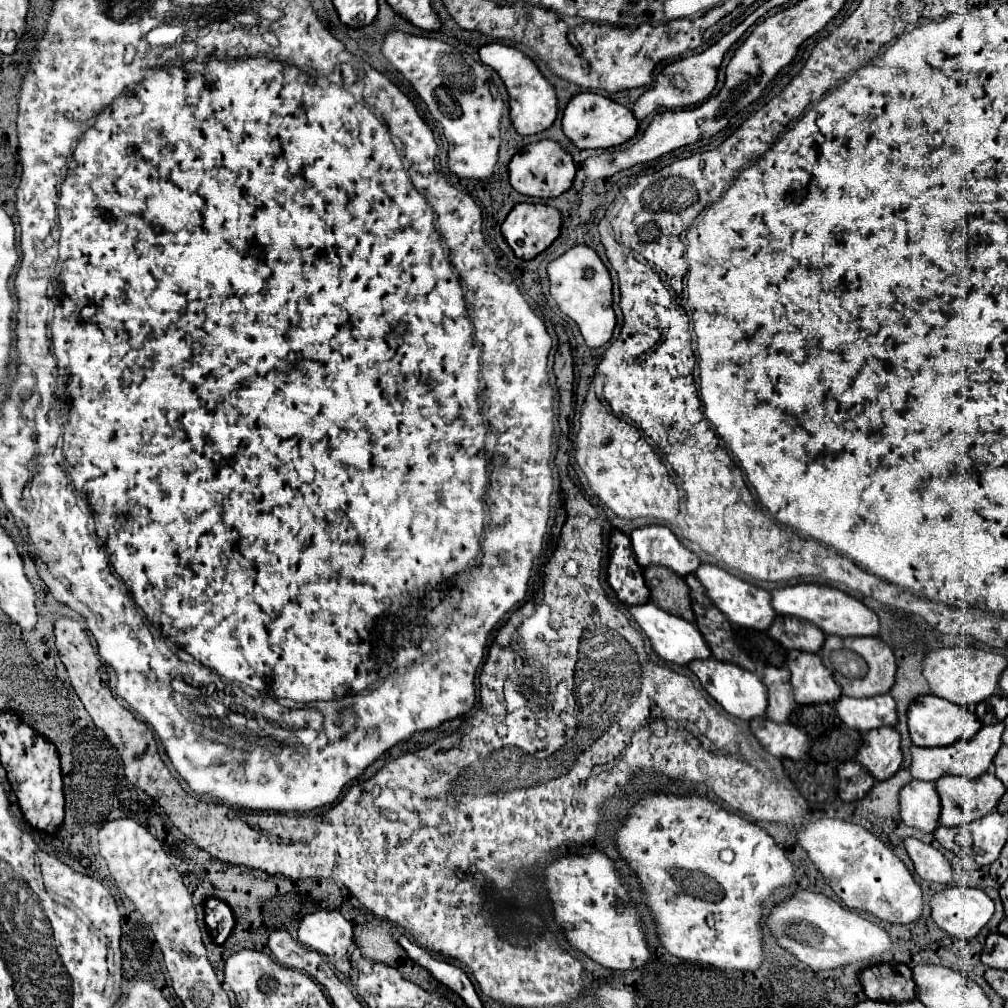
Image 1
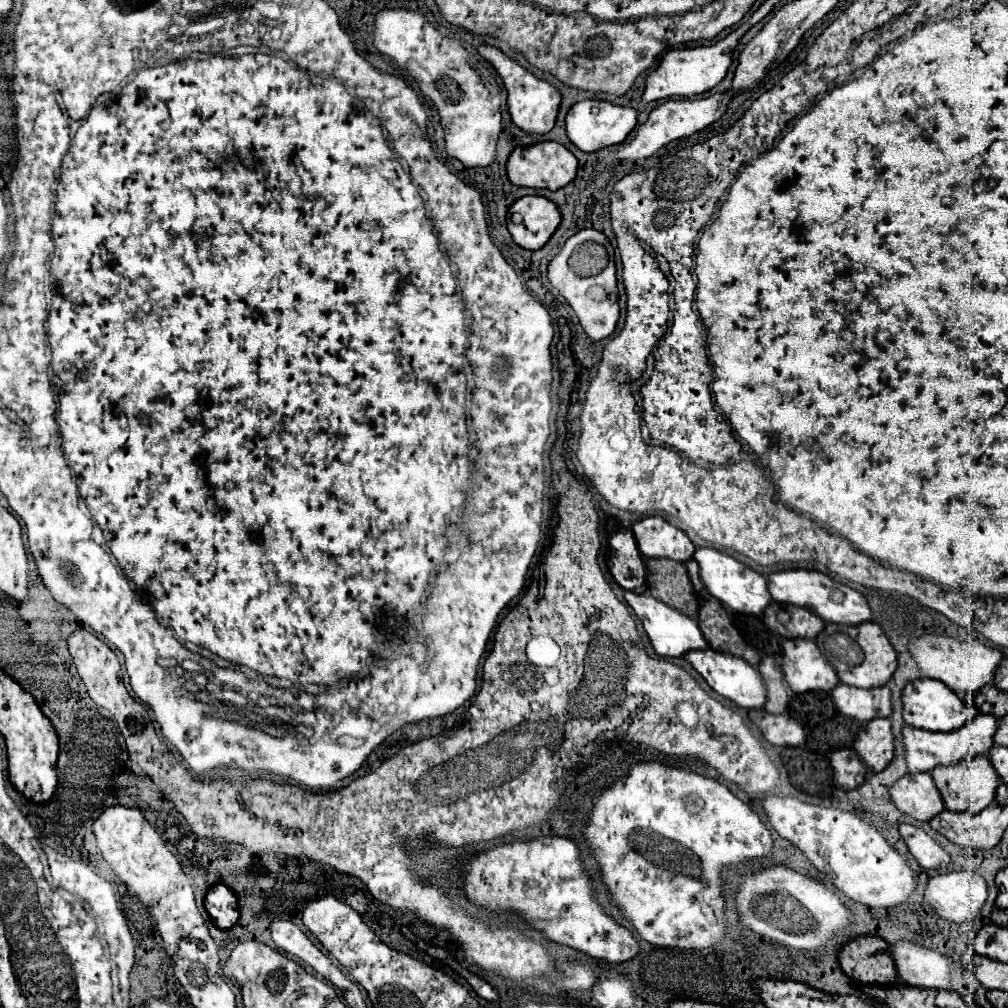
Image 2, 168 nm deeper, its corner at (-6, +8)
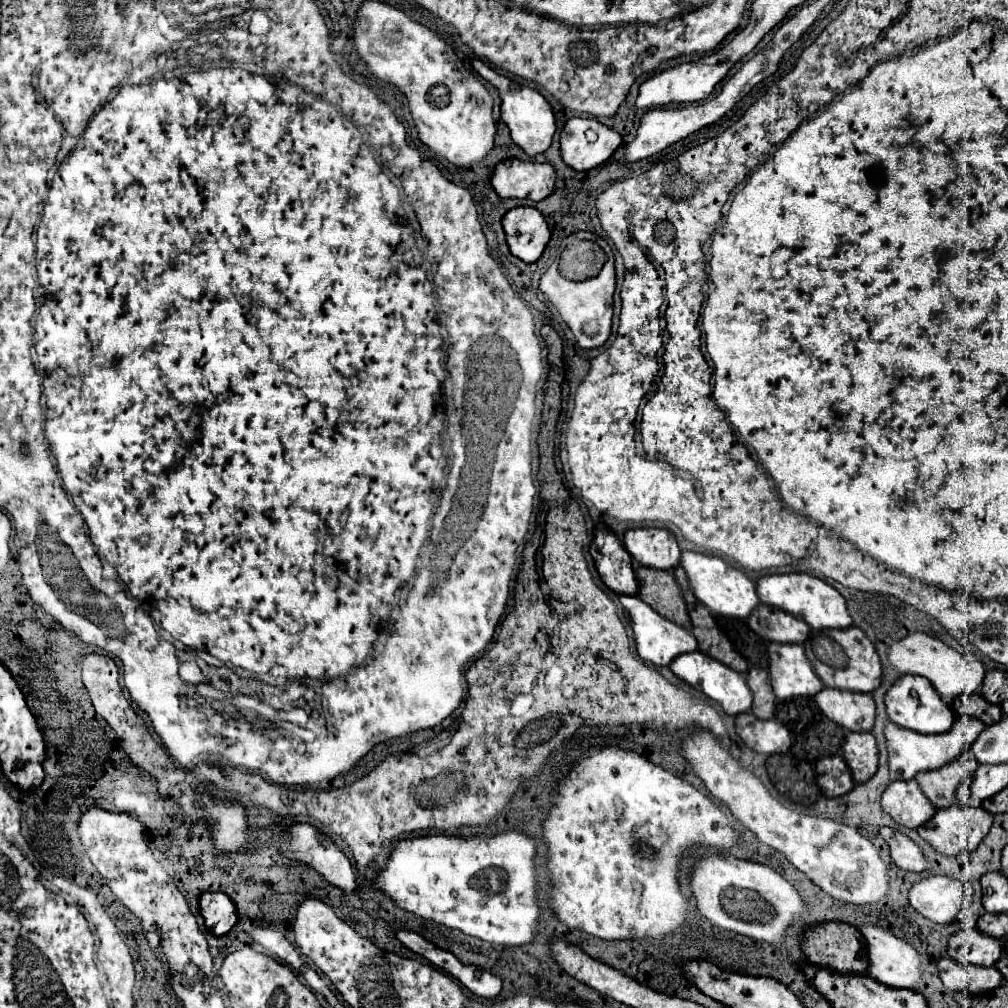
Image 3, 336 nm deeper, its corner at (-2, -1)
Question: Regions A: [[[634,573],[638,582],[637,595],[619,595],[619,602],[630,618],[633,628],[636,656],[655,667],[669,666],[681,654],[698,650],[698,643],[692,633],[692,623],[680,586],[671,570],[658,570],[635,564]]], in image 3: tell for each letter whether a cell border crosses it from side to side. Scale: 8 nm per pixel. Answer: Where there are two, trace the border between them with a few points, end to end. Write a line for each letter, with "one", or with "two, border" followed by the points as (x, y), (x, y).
A: two, border (635, 595), (648, 603), (665, 618), (691, 631)

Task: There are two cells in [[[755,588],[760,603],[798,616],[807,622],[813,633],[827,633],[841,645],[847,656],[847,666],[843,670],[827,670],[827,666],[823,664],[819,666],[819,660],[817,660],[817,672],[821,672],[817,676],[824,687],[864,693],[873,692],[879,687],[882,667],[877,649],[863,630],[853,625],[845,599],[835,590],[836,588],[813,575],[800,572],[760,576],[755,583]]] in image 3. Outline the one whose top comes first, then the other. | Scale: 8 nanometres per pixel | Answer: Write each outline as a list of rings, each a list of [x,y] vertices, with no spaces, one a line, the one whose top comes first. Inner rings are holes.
[[[793,572],[793,574],[760,576],[755,583],[755,588],[760,603],[798,616],[807,622],[813,633],[827,633],[828,629],[843,629],[853,625],[843,596],[830,584],[808,573]]]
[[[851,625],[849,628],[828,629],[827,634],[843,648],[843,652],[847,656],[847,666],[843,670],[827,670],[827,666],[823,666],[823,664],[819,666],[819,660],[817,660],[817,672],[821,672],[817,676],[824,687],[838,688],[838,690],[848,690],[849,692],[870,693],[875,691],[881,683],[881,661],[875,645],[867,638],[863,630]]]

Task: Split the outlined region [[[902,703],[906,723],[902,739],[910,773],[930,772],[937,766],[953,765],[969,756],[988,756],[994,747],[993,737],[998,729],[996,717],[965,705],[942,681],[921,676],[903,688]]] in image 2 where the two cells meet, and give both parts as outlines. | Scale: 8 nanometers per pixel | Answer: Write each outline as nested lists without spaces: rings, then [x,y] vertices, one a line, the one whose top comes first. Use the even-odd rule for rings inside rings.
[[[922,676],[919,680],[912,681],[903,688],[902,703],[903,719],[906,725],[928,732],[955,732],[976,714],[973,707],[965,705],[962,698],[948,689],[942,681]]]
[[[976,712],[961,729],[955,732],[928,732],[906,725],[902,732],[906,765],[910,773],[933,771],[937,766],[953,765],[969,756],[988,756],[994,747],[993,737],[998,729],[996,717]]]

